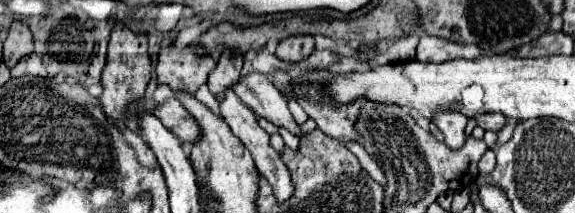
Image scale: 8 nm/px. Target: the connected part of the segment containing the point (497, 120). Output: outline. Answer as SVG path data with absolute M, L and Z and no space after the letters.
M490 113L490 115L478 115L478 125L484 129L484 131L502 131L502 127L506 125L506 117L504 115L496 115L496 113Z

